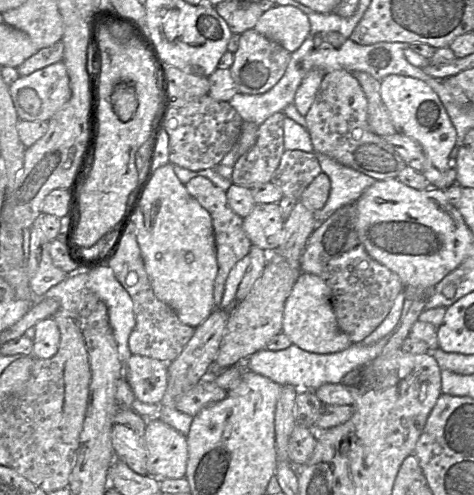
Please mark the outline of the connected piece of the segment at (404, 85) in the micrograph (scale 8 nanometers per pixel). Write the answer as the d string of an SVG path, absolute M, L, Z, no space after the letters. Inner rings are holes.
M390 74L380 81L380 96L396 132L412 138L422 147L425 155L422 174L430 187L433 183L441 183L457 135L438 95L422 80Z

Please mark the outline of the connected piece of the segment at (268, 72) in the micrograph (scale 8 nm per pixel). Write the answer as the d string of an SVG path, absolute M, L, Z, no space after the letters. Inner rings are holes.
M248 29L240 34L239 46L233 53L233 58L229 69L238 92L254 95L267 92L282 78L291 53L278 42L265 37L255 29Z

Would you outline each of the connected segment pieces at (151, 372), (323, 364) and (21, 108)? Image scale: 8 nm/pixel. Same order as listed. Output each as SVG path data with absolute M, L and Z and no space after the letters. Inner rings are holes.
M132 354L124 365L124 376L134 396L146 404L160 405L168 385L168 364Z
M383 337L371 345L363 343L353 343L350 347L335 353L318 354L302 350L292 344L288 348L280 351L271 351L267 349L260 350L243 362L248 370L265 376L275 383L283 385L292 385L297 391L313 390L324 384L341 383L343 377L356 368L362 368L371 360L381 354L389 337Z
M59 61L36 70L27 76L20 76L9 86L9 93L19 119L49 121L71 97L67 68L63 61Z

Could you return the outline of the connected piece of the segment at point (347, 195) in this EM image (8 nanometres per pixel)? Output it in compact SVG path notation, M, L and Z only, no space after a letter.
M316 153L316 155L322 172L329 177L331 184L330 194L325 205L314 212L314 217L319 224L327 220L342 206L354 203L376 180L340 164L325 154Z

